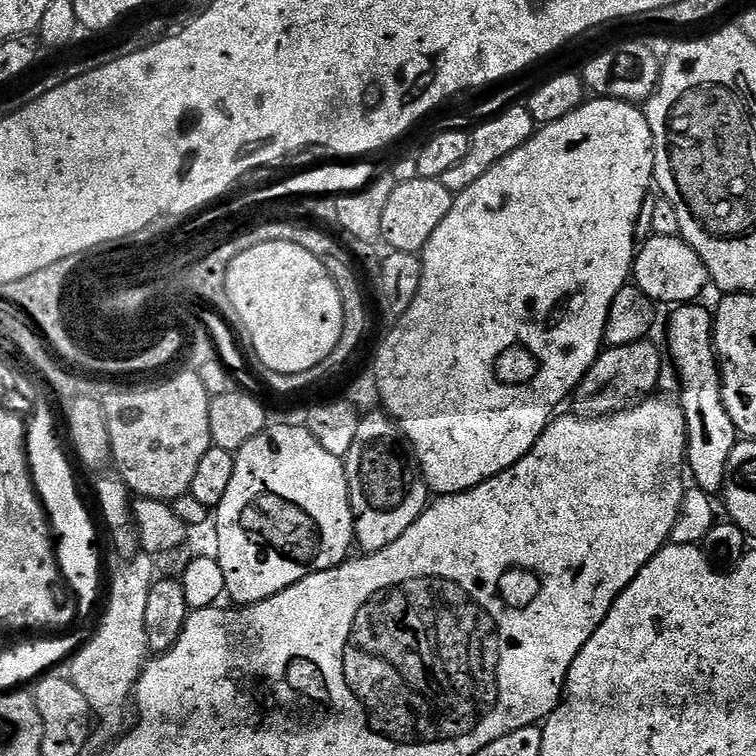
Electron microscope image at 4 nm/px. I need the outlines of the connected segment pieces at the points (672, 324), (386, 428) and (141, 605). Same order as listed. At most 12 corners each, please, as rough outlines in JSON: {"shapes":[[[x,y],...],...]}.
{"shapes":[[[671,309],[668,352],[695,487],[725,487],[738,433],[722,396],[713,313]],[[361,415],[343,457],[361,553],[430,503],[404,429]],[[156,561],[112,576],[92,641],[70,660],[95,719],[129,711],[150,656],[146,598]]]}

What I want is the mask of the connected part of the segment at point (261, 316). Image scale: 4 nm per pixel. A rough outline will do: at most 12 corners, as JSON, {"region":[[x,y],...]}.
{"region":[[294,242],[228,267],[261,364],[318,366],[342,338],[338,286]]}

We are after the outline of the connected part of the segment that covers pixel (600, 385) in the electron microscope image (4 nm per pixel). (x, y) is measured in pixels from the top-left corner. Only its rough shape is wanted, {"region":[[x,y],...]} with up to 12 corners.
{"region":[[605,347],[576,388],[577,409],[606,416],[655,393],[659,350]]}

